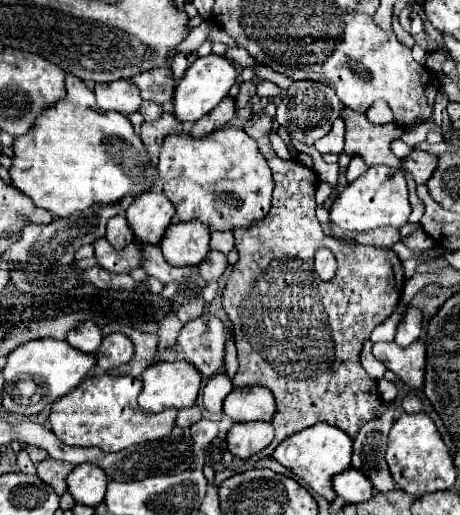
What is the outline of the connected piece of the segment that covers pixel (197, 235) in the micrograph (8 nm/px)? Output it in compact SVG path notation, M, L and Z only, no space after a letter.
M173 221L161 239L161 251L173 267L197 267L211 251L209 239L211 231L201 221Z

